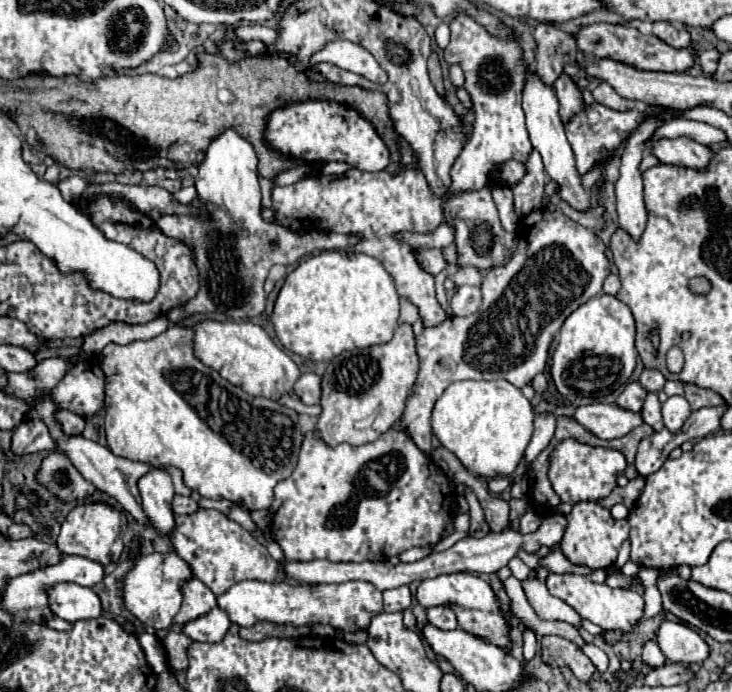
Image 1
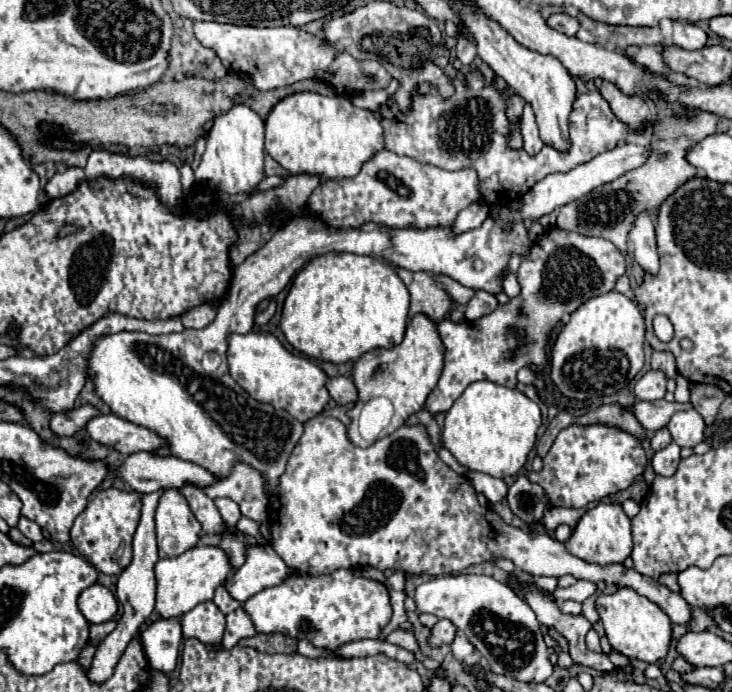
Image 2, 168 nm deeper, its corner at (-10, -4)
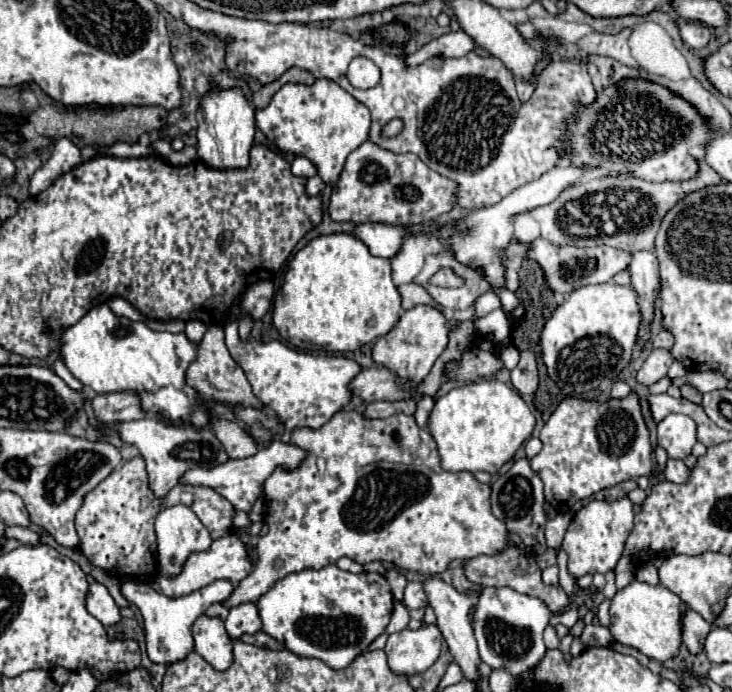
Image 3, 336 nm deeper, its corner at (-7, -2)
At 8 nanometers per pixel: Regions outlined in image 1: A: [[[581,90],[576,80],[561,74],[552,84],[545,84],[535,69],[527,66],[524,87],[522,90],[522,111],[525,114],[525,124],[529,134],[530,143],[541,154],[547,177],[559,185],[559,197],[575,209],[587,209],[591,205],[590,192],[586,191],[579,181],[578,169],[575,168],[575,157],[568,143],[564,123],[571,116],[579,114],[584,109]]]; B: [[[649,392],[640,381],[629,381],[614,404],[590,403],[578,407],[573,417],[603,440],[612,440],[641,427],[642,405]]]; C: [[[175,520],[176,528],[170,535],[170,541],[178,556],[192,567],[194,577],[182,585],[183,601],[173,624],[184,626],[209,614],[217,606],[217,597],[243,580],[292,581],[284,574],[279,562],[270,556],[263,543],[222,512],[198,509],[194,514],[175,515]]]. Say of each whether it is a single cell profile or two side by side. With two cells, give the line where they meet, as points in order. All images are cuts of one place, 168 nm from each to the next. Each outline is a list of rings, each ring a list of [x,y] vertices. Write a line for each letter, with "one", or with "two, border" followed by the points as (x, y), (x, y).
A: two, border (553, 84), (559, 104), (560, 119), (563, 123)
B: two, border (614, 403), (634, 411), (640, 411)
C: two, border (194, 577), (197, 577), (217, 596)

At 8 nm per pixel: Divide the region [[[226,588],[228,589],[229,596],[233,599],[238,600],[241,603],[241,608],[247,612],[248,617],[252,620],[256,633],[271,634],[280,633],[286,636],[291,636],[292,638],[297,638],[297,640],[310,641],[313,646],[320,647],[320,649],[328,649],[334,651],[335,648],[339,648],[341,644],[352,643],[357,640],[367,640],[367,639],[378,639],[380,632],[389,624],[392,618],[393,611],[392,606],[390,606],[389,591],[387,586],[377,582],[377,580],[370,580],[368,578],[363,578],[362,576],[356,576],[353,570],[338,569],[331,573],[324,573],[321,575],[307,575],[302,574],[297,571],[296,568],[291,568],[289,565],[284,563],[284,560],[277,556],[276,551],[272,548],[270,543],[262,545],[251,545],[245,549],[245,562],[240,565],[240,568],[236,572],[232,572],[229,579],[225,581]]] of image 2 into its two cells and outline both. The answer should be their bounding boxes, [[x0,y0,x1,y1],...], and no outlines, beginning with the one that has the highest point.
[[225,543,302,603],[241,569,393,651]]

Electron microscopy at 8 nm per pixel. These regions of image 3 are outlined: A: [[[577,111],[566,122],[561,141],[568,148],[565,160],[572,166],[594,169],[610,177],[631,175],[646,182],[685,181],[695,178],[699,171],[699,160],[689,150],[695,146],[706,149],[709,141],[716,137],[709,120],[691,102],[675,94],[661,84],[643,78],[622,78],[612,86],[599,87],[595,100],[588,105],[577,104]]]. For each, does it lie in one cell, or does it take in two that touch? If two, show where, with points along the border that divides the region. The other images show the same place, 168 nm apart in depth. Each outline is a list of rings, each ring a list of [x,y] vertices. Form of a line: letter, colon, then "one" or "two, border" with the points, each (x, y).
A: one

